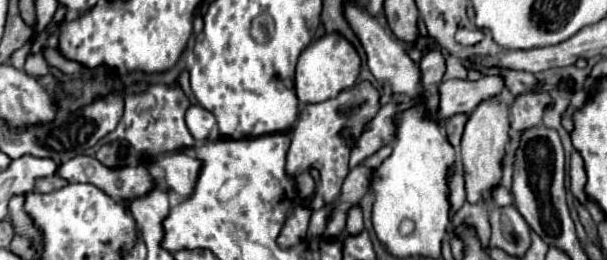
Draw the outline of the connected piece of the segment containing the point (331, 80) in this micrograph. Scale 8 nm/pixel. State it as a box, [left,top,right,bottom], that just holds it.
[295,33,361,103]

